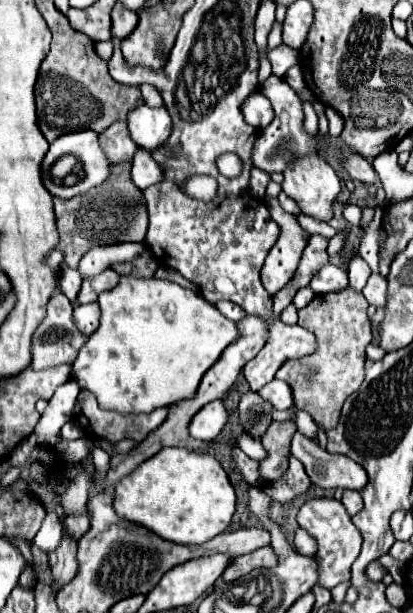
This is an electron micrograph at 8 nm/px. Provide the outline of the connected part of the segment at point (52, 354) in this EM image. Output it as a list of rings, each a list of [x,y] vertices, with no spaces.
[[[55,290],[55,294],[51,296],[51,300],[47,304],[47,316],[45,316],[43,324],[39,324],[37,332],[33,334],[31,368],[47,370],[47,368],[55,368],[55,366],[61,366],[61,364],[73,364],[75,356],[79,354],[79,348],[85,342],[87,342],[87,336],[83,336],[83,332],[79,332],[79,328],[75,328],[73,304],[67,300],[67,296],[63,296],[61,290]]]

